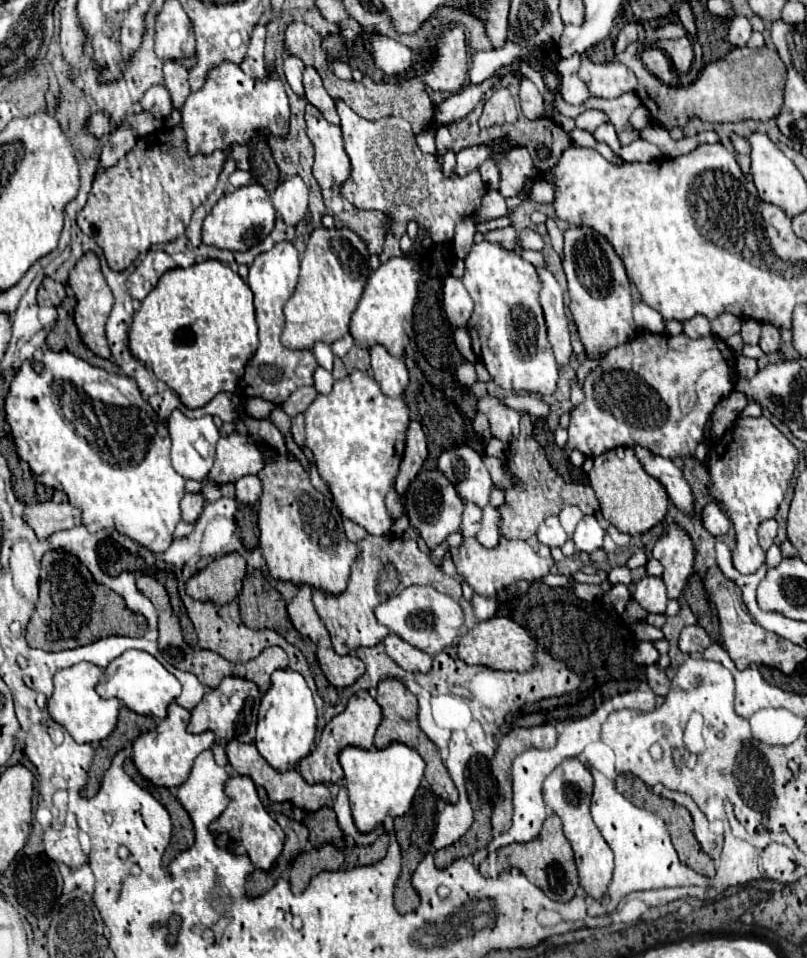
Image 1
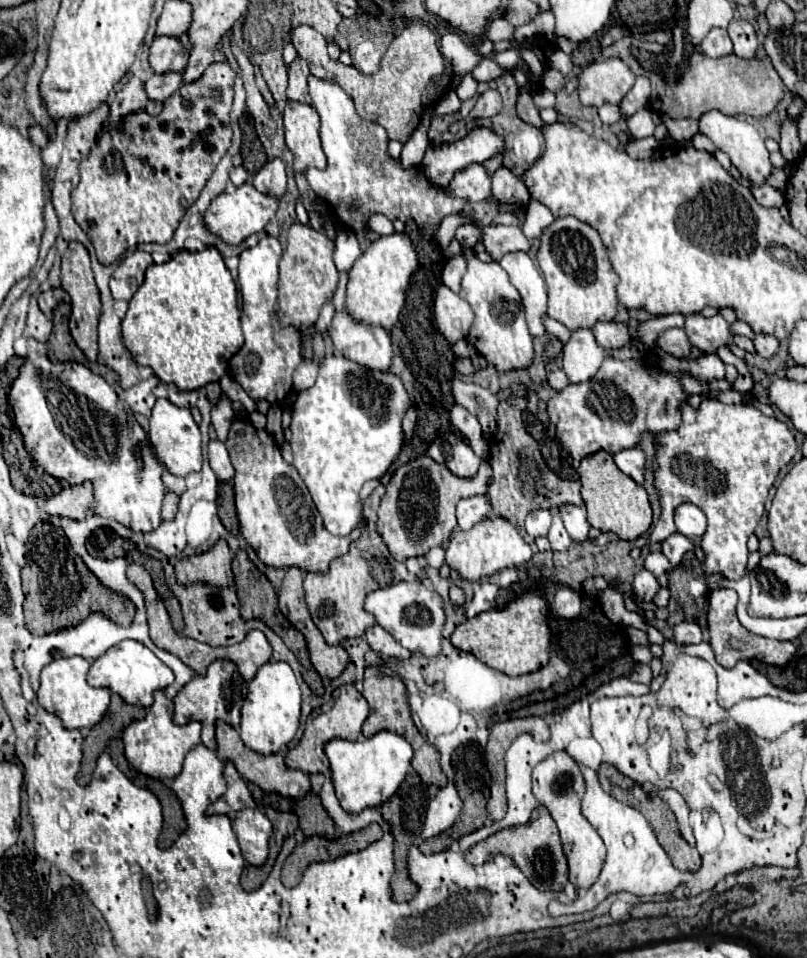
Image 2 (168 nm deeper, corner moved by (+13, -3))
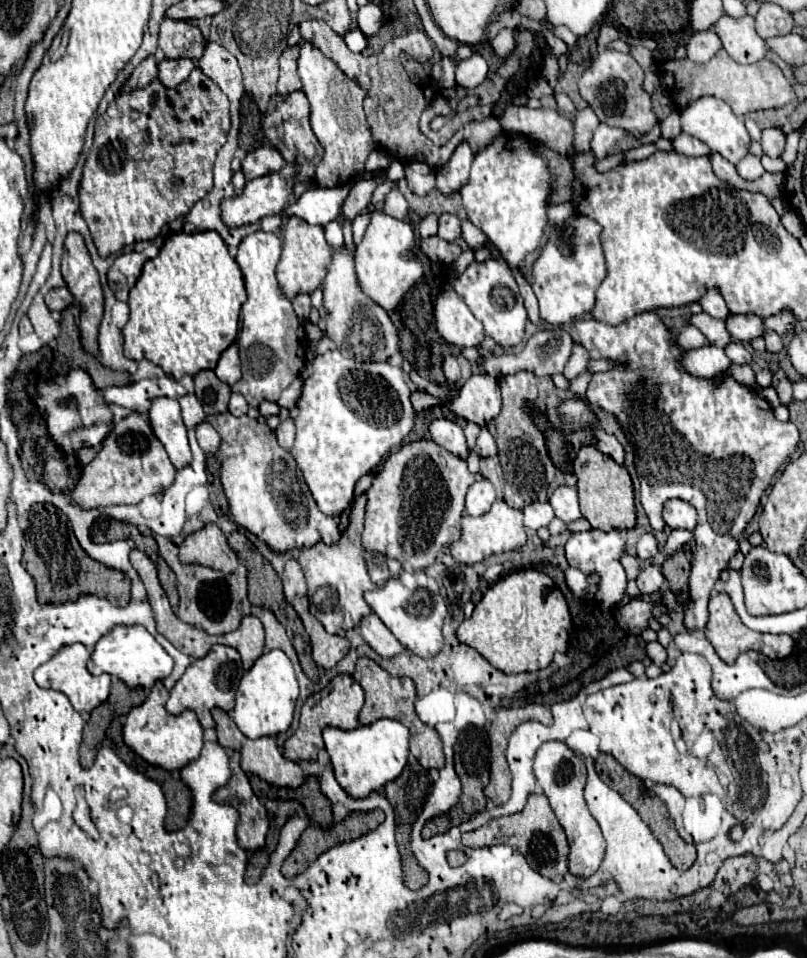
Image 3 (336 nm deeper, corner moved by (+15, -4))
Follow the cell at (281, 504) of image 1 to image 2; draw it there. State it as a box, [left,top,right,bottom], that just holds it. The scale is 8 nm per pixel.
[225,419,351,573]

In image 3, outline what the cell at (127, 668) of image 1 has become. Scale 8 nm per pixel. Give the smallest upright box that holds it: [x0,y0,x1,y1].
[87,626,173,688]

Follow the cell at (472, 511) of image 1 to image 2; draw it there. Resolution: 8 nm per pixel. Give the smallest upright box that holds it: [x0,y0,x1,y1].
[457,495,493,529]

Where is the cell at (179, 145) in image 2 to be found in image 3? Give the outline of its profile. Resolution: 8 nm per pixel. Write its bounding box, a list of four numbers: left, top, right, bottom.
[79,68,231,258]

